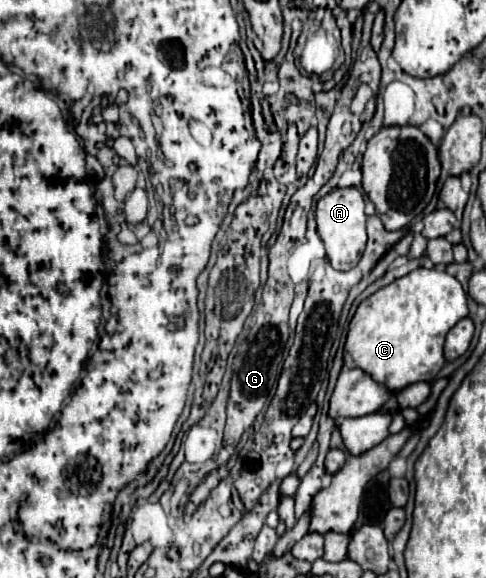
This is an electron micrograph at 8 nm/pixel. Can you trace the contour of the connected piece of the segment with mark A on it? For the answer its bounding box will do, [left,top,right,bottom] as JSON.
[315,188,367,270]

